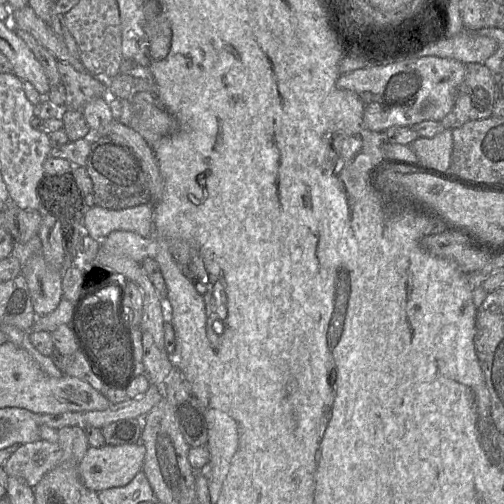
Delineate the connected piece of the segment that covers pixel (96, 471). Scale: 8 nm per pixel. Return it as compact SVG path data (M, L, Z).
M141 443L89 447L78 466L84 485L92 491L123 487L143 469L146 448Z

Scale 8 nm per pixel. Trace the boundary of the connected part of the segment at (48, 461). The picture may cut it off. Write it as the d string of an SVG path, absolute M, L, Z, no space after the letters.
M44 440L21 445L5 463L8 476L23 479L34 488L43 476L63 461L63 450L58 443Z

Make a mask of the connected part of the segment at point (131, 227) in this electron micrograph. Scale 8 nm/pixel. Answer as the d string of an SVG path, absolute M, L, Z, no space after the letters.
M142 204L123 210L109 210L93 205L84 211L84 233L101 241L114 231L149 236L152 232L153 206Z

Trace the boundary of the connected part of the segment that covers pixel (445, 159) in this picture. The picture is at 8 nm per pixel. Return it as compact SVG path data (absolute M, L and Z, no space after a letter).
M445 129L432 138L418 137L411 147L420 163L439 170L448 170L453 150L452 130Z

